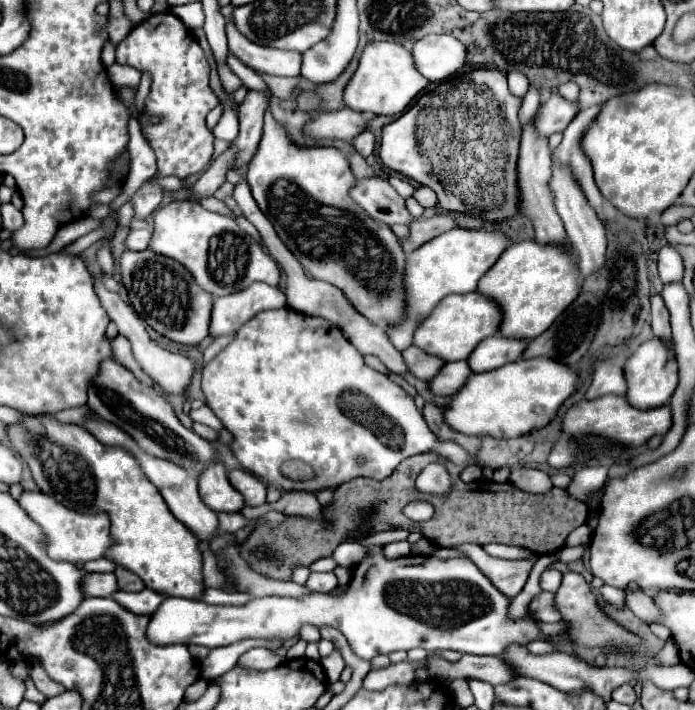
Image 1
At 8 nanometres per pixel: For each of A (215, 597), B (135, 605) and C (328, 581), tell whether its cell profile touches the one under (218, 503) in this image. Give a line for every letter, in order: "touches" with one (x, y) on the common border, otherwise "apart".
A: apart
B: apart
C: apart

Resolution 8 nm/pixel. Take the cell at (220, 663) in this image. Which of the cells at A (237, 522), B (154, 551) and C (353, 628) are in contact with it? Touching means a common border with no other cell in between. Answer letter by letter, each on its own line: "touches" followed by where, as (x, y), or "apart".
A: apart
B: apart
C: touches (247, 639)

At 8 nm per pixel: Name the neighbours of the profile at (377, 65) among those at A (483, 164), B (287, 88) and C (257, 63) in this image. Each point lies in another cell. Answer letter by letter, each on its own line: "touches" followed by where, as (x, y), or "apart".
A: touches (410, 104)
B: apart
C: apart

